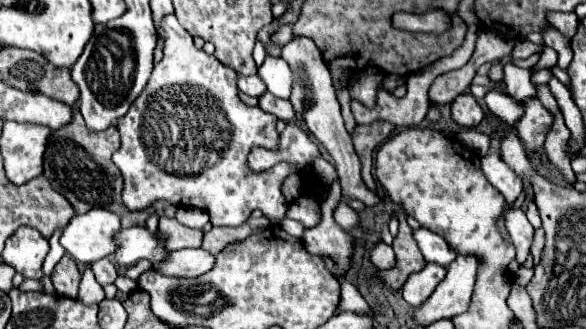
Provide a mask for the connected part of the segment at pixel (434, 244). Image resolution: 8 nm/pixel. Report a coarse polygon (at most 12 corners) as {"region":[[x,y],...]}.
{"region":[[428,228],[414,238],[428,262],[448,266],[458,256]]}

